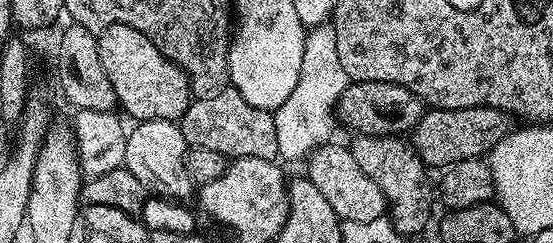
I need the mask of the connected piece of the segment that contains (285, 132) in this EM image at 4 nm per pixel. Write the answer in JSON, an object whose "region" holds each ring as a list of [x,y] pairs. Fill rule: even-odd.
{"region":[[[333,25],[309,27],[304,44],[304,61],[300,64],[300,80],[296,80],[292,96],[288,96],[288,100],[284,100],[284,104],[273,111],[279,159],[287,158],[290,162],[297,158],[309,159],[317,146],[325,146],[333,139],[330,137],[334,134],[334,126],[336,127],[336,107],[351,81],[344,68],[340,68]]]}

